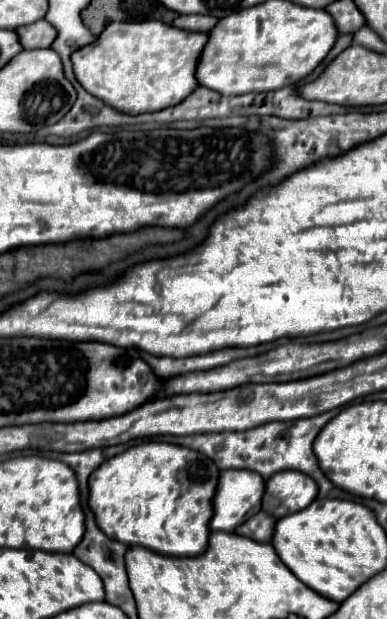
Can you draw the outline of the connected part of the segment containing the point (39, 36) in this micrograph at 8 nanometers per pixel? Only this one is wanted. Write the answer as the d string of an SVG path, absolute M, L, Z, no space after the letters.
M37 20L29 26L17 28L23 48L51 48L57 38L57 30L47 20Z

